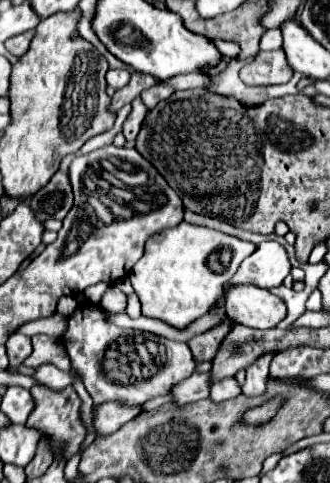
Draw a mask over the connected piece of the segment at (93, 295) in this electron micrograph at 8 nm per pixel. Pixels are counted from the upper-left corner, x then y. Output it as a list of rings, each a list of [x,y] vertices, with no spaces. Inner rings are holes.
[[[97,283],[97,285],[89,287],[89,289],[85,291],[87,301],[91,301],[91,303],[99,303],[99,301],[101,301],[101,297],[103,297],[103,293],[105,293],[105,289],[107,289],[107,285],[105,285],[105,283]]]

